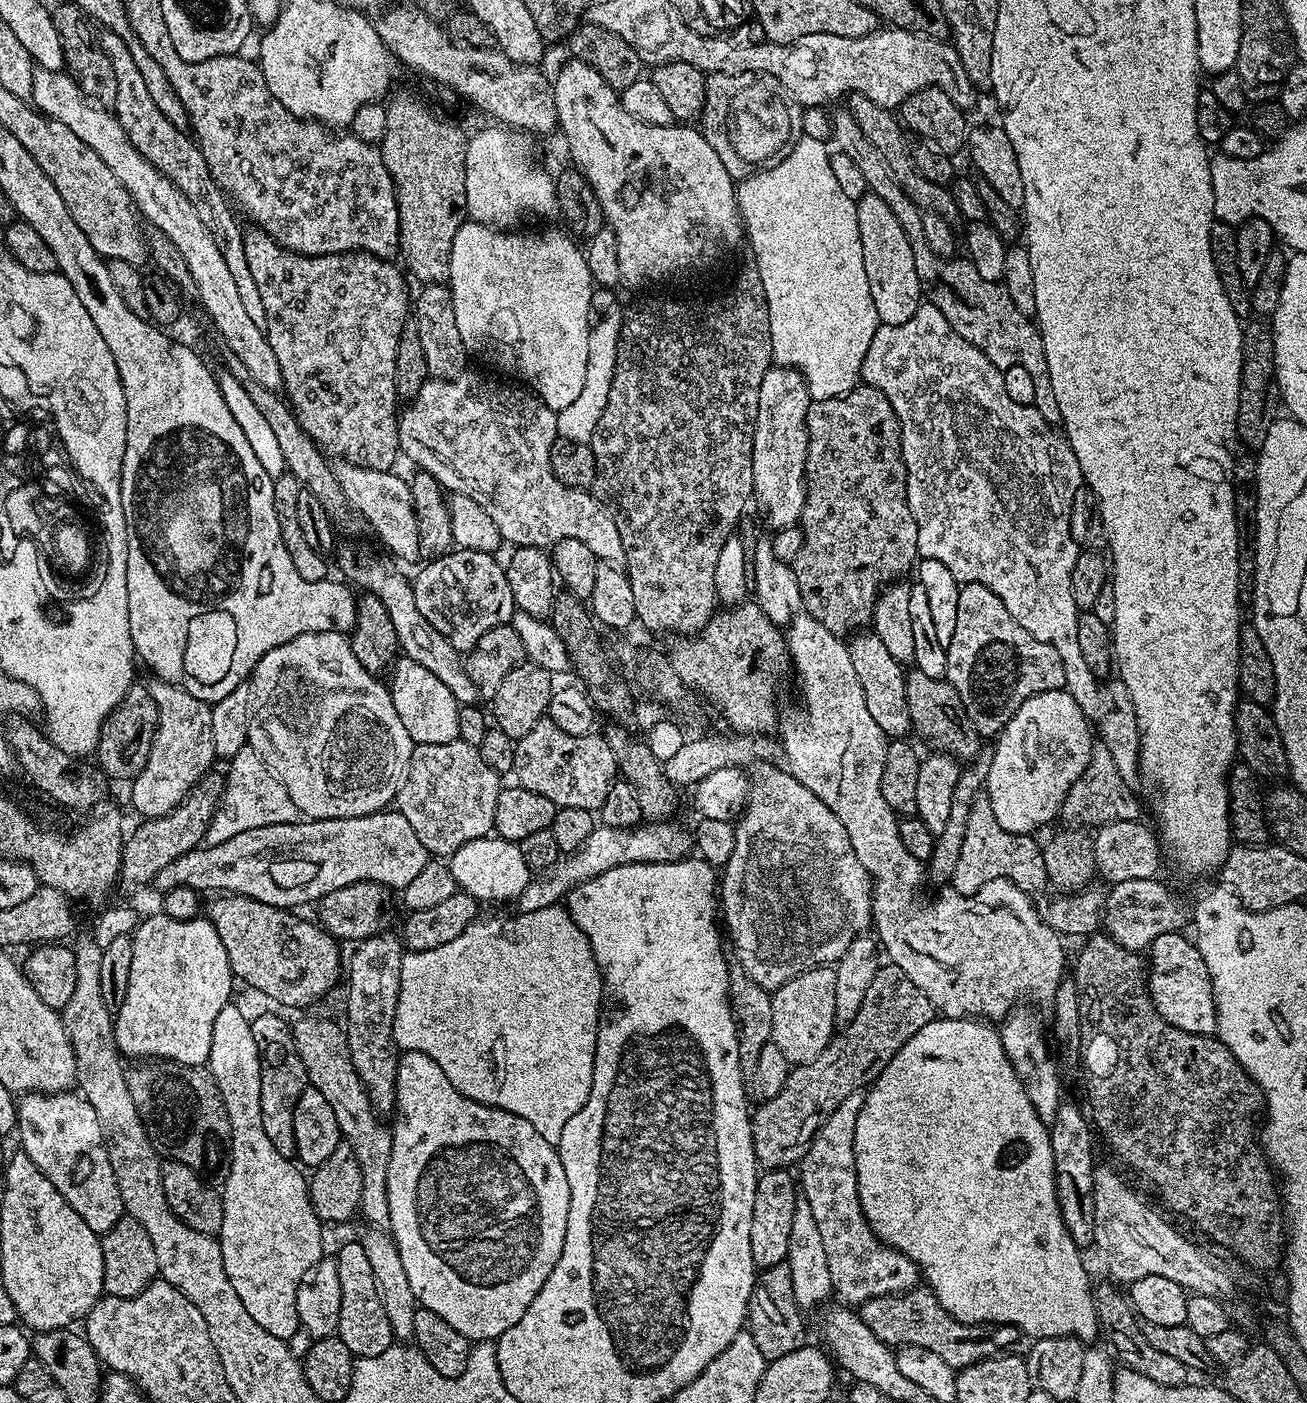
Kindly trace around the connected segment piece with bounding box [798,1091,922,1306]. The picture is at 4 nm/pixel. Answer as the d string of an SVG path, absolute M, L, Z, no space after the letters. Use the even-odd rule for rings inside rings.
M863 1091L850 1094L850 1098L846 1098L846 1102L842 1102L842 1106L838 1106L838 1110L834 1110L834 1114L826 1118L826 1122L812 1140L810 1150L798 1165L798 1188L802 1199L810 1202L810 1210L814 1210L814 1222L818 1222L818 1231L826 1249L826 1266L830 1266L832 1291L837 1297L840 1295L844 1299L841 1301L848 1306L865 1304L870 1298L901 1296L917 1287L922 1280L920 1267L910 1258L906 1258L906 1254L882 1243L869 1226L868 1219L864 1217L862 1202L858 1198L858 1178L854 1162L854 1126L858 1122L864 1098Z

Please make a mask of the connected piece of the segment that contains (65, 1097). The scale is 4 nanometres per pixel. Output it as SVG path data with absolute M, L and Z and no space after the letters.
M79 1091L37 1092L24 1094L18 1100L19 1147L54 1182L58 1194L70 1202L72 1209L98 1234L109 1232L126 1214L114 1166L110 1166L104 1145L102 1126L94 1106Z

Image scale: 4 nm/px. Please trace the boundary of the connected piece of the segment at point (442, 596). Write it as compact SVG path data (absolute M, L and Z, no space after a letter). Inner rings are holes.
M457 547L443 554L437 555L417 576L412 580L414 590L414 603L418 605L418 611L422 618L438 630L454 646L456 651L467 654L472 647L486 634L486 630L494 630L503 624L511 624L512 616L518 609L514 602L514 590L510 590L510 582L504 573L505 565L496 561L497 557L490 552L479 552L478 550Z

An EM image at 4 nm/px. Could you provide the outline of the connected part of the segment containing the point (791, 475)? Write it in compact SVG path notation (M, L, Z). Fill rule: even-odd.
M773 366L766 378L762 378L762 390L758 390L758 418L754 426L752 491L755 503L764 507L764 516L772 530L791 528L800 523L808 453L806 414L809 403L808 383L797 368Z

